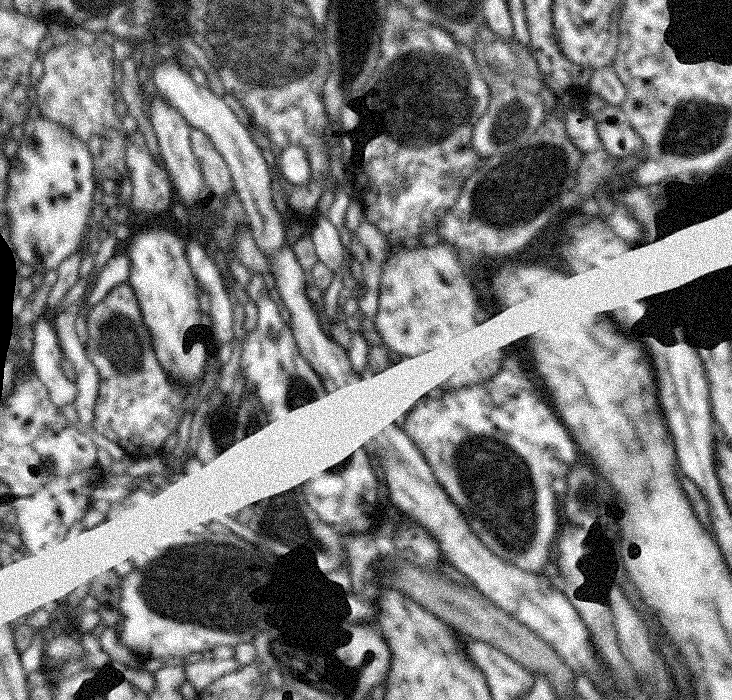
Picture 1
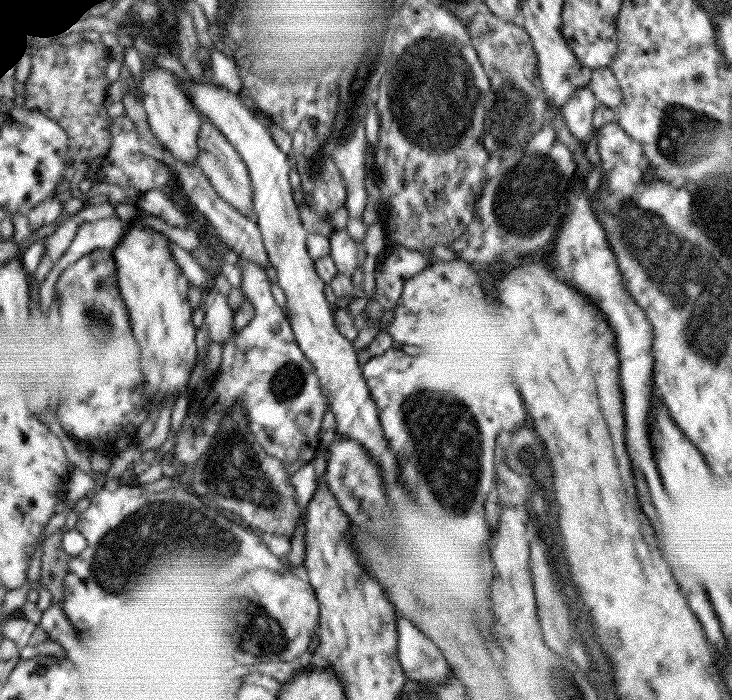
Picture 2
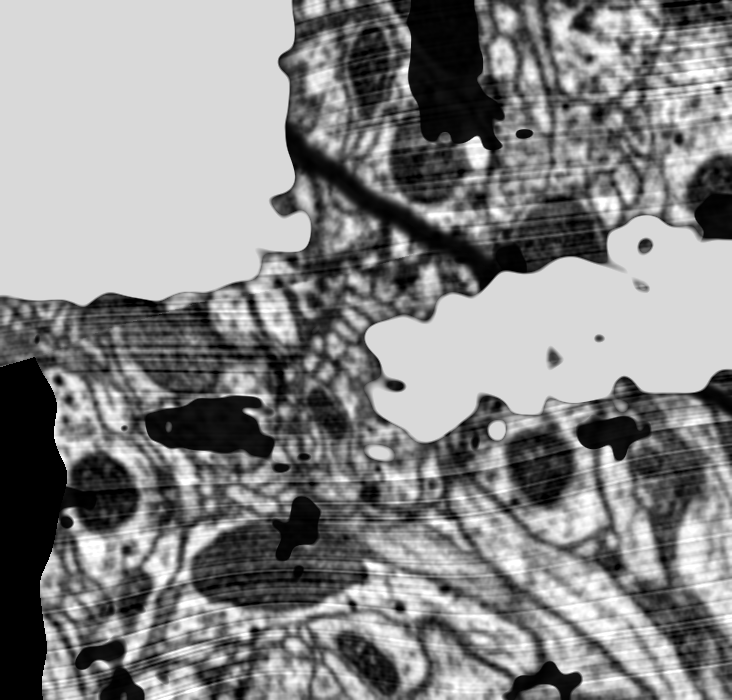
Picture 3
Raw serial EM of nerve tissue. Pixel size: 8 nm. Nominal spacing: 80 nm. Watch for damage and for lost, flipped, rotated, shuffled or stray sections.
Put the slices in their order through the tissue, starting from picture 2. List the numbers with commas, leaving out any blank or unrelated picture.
2, 1, 3

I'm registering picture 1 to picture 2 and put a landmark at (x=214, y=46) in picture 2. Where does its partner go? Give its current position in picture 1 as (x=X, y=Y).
(x=203, y=53)

